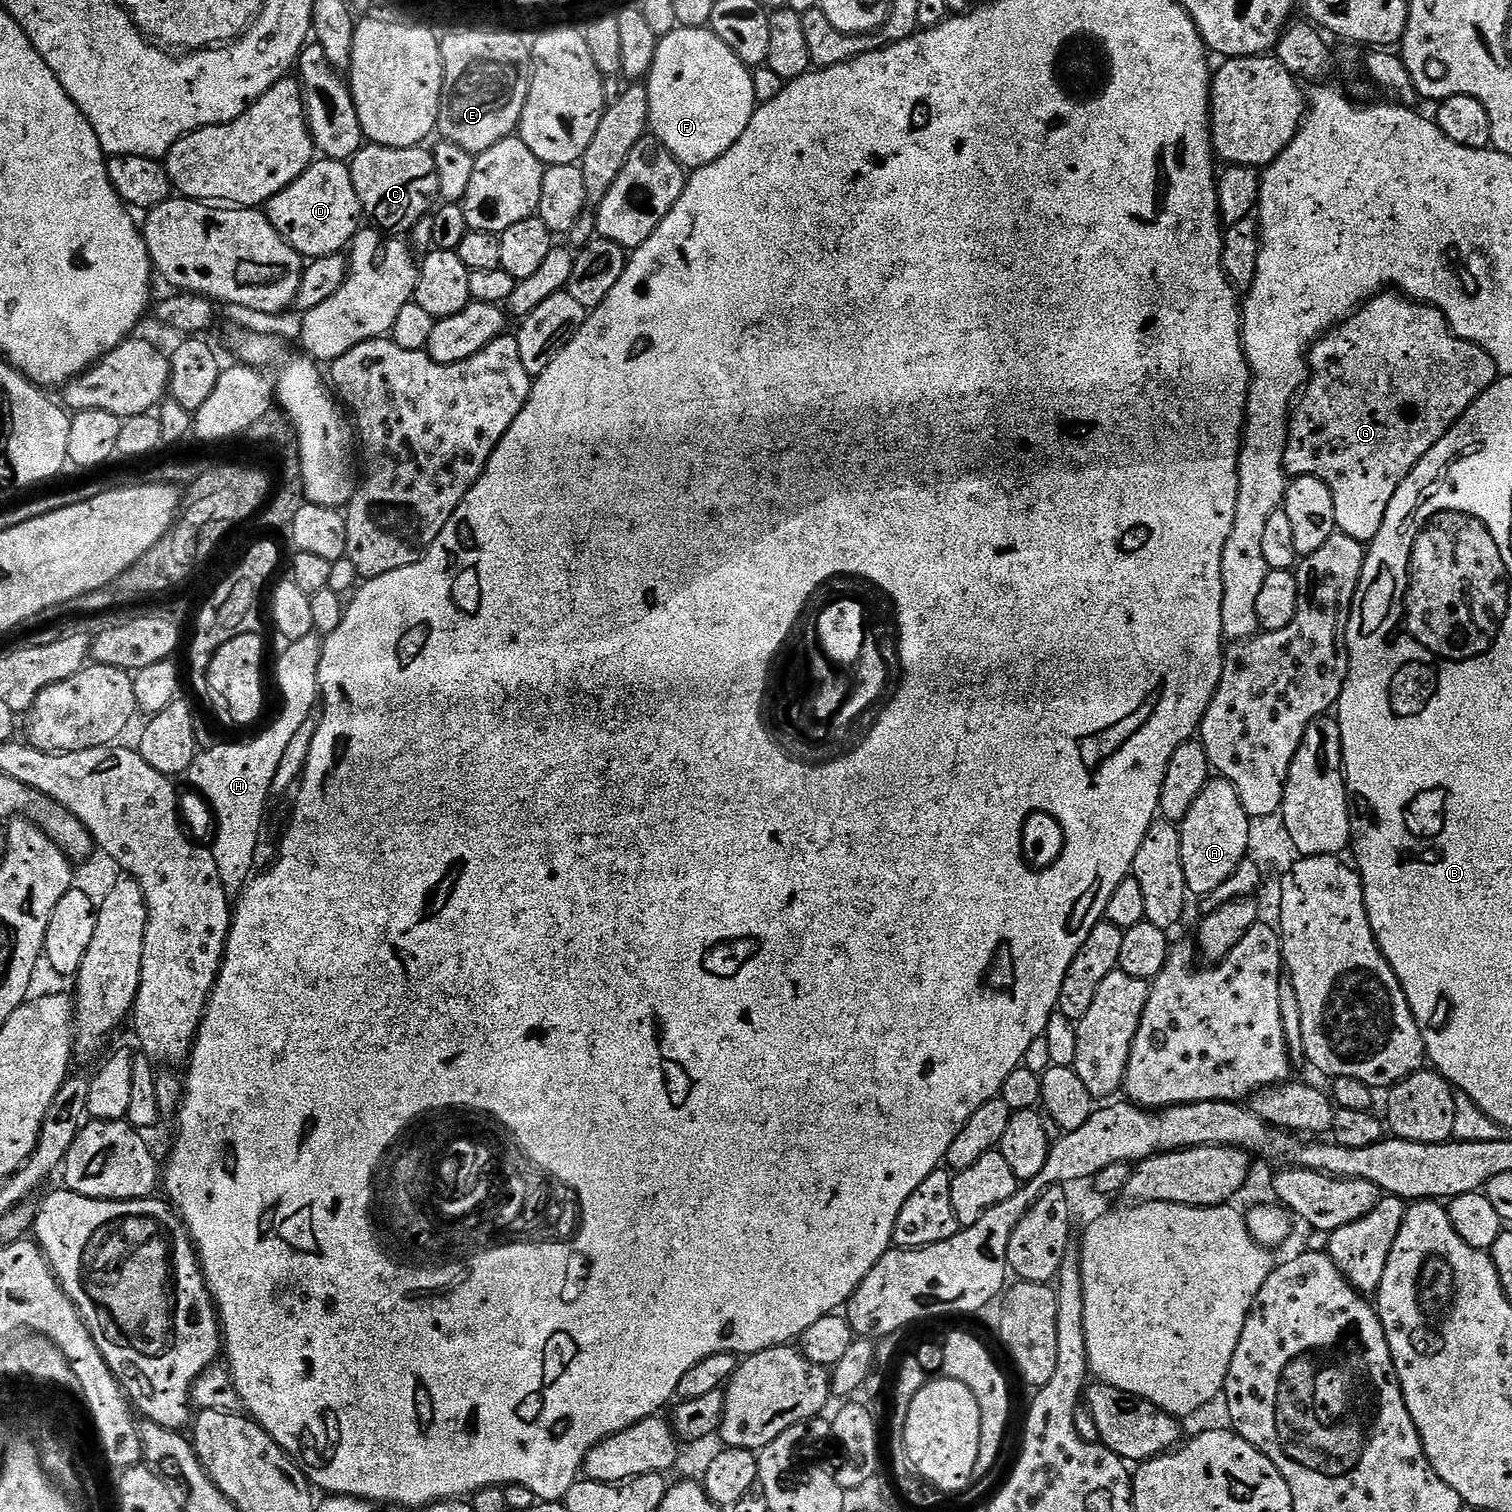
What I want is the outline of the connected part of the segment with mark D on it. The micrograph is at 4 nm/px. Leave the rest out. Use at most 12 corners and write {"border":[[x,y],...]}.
{"border":[[313,159],[266,205],[304,258],[343,253],[362,227],[345,161]]}

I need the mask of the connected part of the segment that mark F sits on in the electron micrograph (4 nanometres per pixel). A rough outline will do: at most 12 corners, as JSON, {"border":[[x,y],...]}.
{"border":[[710,27],[659,37],[648,126],[685,169],[722,158],[758,107]]}

